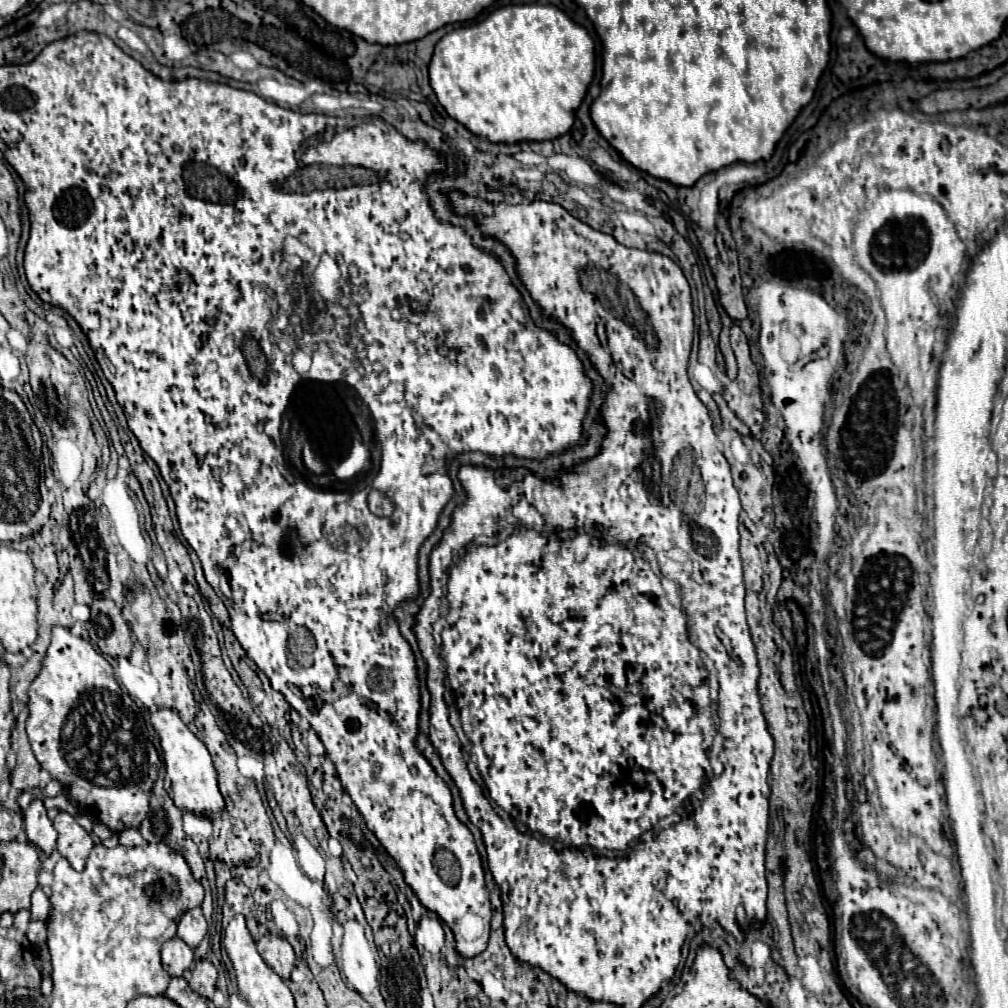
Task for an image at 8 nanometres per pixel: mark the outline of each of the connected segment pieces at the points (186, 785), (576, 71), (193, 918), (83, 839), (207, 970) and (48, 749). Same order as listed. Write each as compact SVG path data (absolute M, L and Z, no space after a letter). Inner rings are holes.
M158 708L158 710L150 712L150 724L154 726L154 730L160 738L162 756L164 756L164 764L166 764L164 790L174 800L174 804L180 810L188 810L188 812L196 812L196 814L204 814L204 816L220 812L224 808L224 800L218 790L216 770L212 766L212 758L208 754L206 746L188 730L188 726L180 720L180 716L168 708Z
M552 4L502 6L478 24L448 32L434 48L428 72L438 102L450 118L466 126L472 134L504 144L544 142L572 128L574 112L594 76L594 42L582 26L574 24Z
M198 906L194 910L186 910L186 914L182 914L182 918L178 920L178 936L192 948L196 948L202 942L206 930L208 924Z
M66 812L54 818L54 828L58 832L58 852L72 864L74 870L82 870L86 858L94 846L88 832Z
M204 960L204 962L198 962L194 968L192 968L192 978L190 978L190 988L204 996L204 998L212 998L214 994L214 984L216 984L216 978L218 978L218 970L214 968L212 962Z
M54 626L42 668L30 684L28 696L30 716L26 720L26 732L40 766L62 784L62 788L78 802L80 812L92 822L102 822L114 832L138 828L150 810L148 800L152 784L158 778L160 756L154 746L152 730L148 730L138 706L118 686L108 660L102 658L88 640L74 636L64 626Z

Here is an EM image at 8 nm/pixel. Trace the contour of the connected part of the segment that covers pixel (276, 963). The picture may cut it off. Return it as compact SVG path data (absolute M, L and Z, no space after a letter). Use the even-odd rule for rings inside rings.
M264 934L264 936L258 940L258 952L260 952L260 956L264 958L264 962L266 962L282 980L288 980L288 978L290 978L290 972L292 972L292 968L294 968L296 956L294 956L292 946L290 946L284 938L278 938L278 936L274 936L274 934Z

